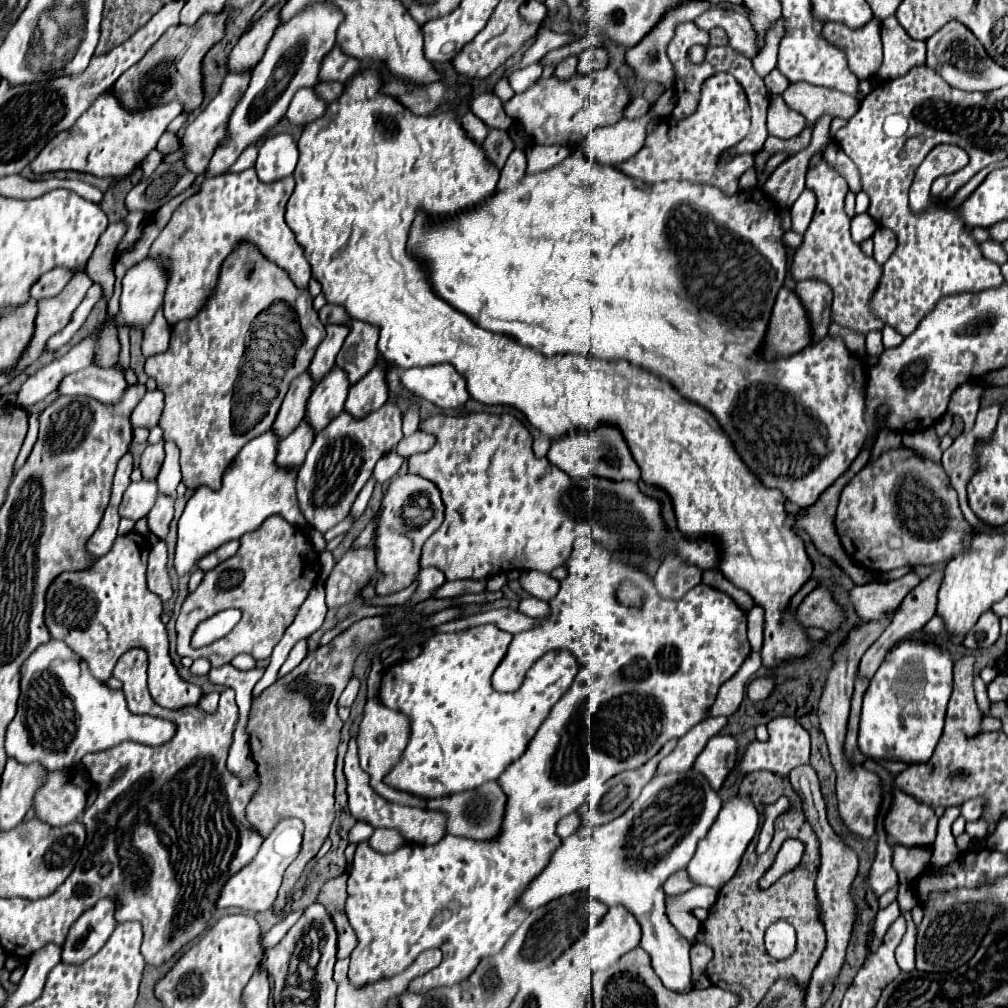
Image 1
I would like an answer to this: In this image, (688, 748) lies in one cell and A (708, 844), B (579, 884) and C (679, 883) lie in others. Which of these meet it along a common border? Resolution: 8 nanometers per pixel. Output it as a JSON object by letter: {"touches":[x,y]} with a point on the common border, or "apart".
{"A":"apart","B":{"touches":[672,772]},"C":"apart"}

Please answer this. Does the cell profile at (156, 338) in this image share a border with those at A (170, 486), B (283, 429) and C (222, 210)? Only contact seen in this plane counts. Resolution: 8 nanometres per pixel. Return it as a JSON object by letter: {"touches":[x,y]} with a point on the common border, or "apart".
{"A":"apart","B":"apart","C":{"touches":[165,317]}}

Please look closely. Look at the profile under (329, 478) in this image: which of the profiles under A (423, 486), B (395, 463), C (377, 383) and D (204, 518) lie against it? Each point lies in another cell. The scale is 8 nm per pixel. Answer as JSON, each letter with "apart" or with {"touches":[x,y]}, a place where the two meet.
{"A":"apart","B":{"touches":[379,459]},"C":{"touches":[366,414]},"D":{"touches":[297,500]}}

